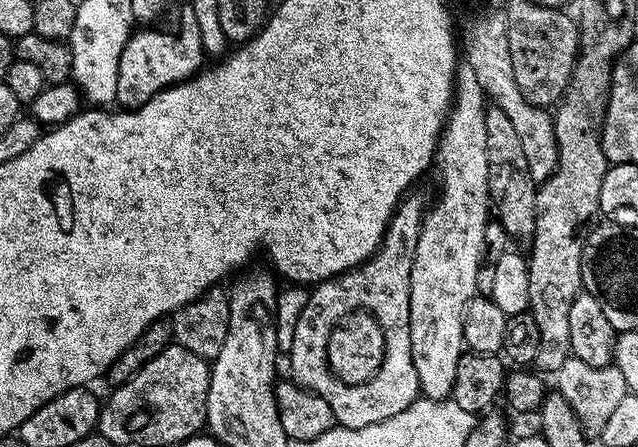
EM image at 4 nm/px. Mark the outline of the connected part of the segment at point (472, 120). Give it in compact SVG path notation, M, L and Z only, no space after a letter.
M463 63L456 73L452 107L446 117L446 126L438 138L436 153L436 169L438 168L438 184L442 189L438 192L438 201L429 205L427 214L422 220L420 238L416 242L415 260L411 272L411 312L410 341L412 342L412 362L416 366L416 374L420 392L427 400L445 400L453 393L456 366L464 351L464 326L462 320L466 316L466 307L475 299L478 291L478 271L482 265L482 247L484 246L484 230L488 217L492 212L490 187L488 186L488 122L486 110L488 97L476 82L476 74L472 74L472 66Z

